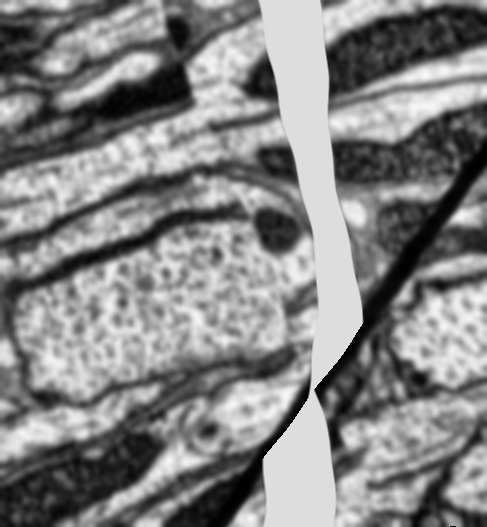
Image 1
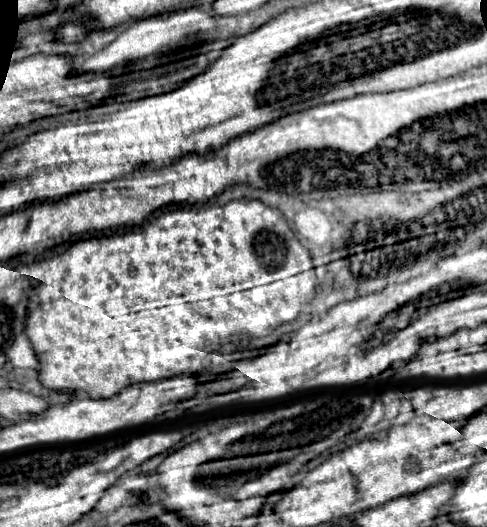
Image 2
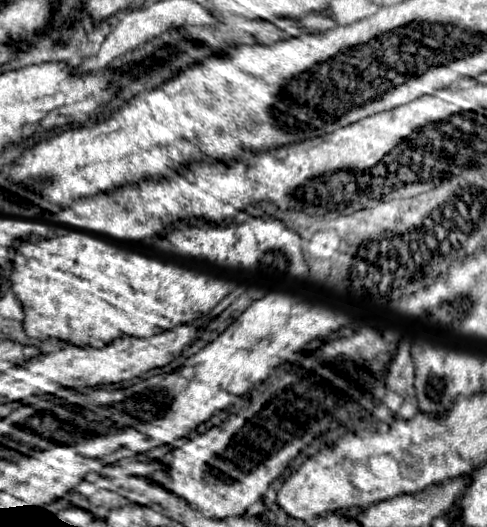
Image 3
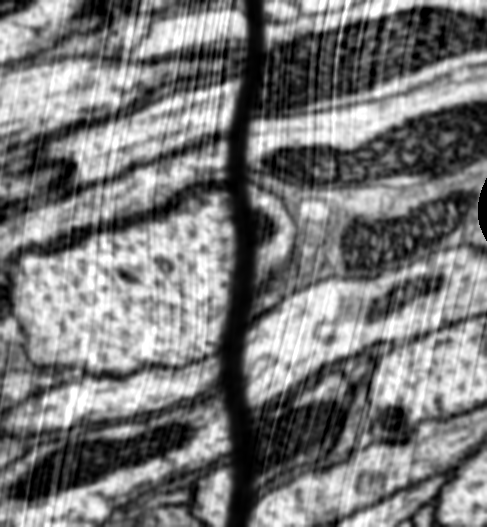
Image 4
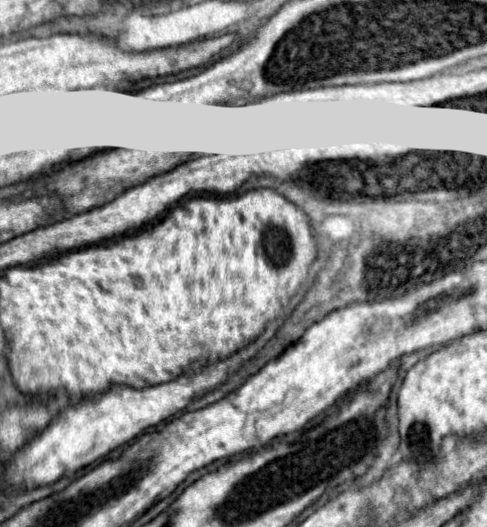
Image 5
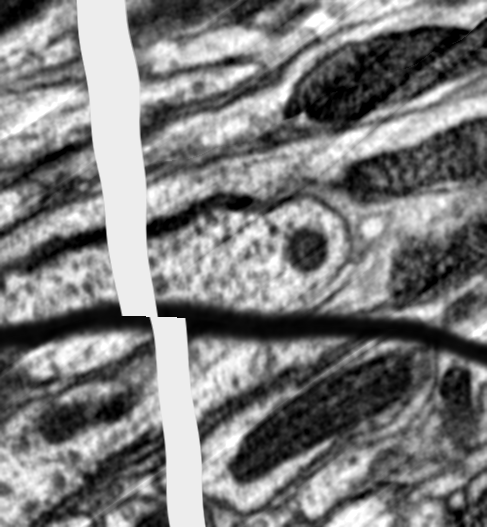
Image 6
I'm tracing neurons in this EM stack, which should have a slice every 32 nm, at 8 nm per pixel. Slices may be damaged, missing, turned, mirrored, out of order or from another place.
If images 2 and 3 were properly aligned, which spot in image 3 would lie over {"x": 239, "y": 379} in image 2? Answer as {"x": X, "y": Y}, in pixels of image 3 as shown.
{"x": 226, "y": 319}

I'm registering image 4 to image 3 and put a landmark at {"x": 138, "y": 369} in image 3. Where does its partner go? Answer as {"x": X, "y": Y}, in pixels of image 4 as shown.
{"x": 165, "y": 400}

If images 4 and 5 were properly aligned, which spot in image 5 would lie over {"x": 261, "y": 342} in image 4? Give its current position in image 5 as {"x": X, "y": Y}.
{"x": 291, "y": 373}

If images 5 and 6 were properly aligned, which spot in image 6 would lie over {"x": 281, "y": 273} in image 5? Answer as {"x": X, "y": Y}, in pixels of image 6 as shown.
{"x": 310, "y": 274}

